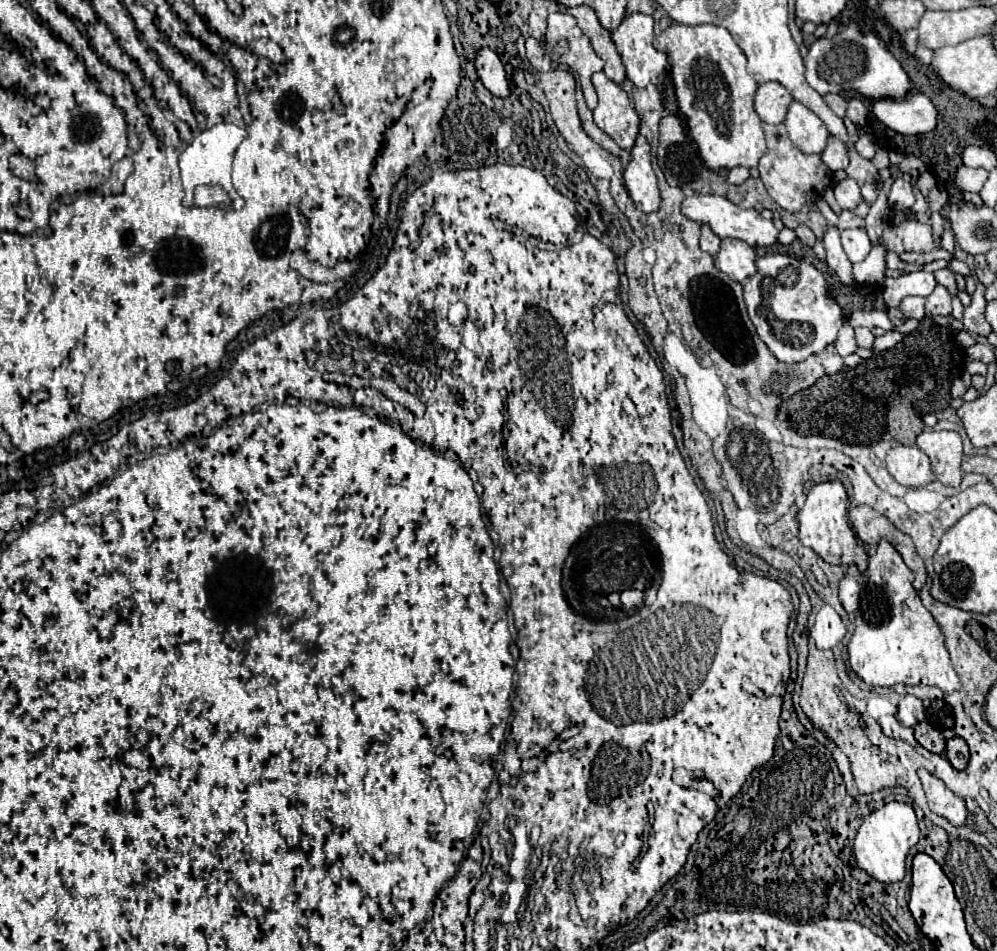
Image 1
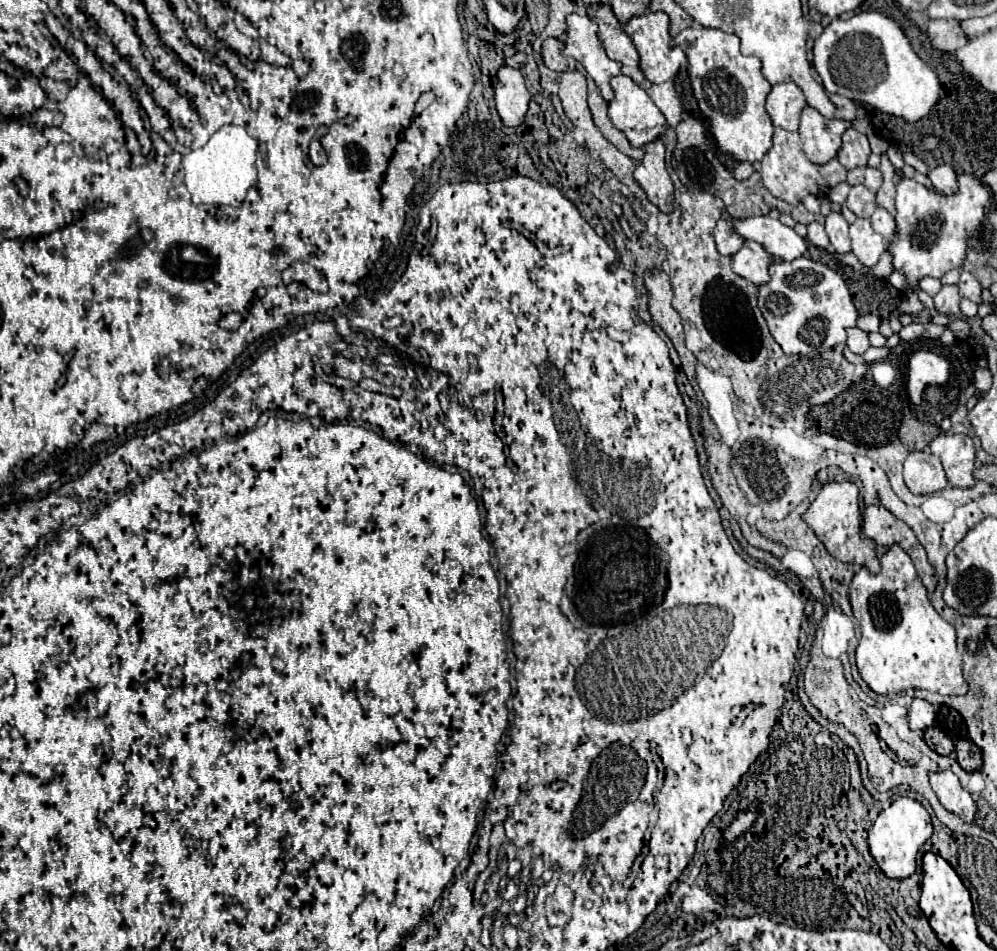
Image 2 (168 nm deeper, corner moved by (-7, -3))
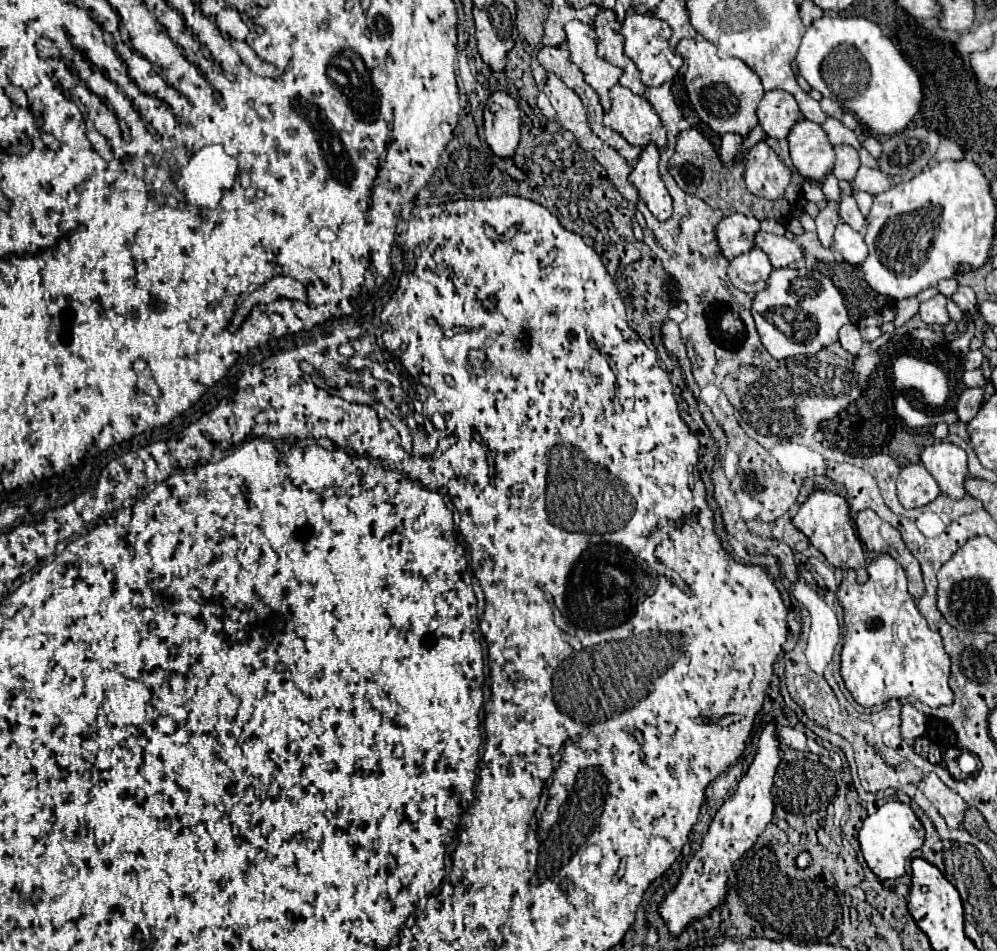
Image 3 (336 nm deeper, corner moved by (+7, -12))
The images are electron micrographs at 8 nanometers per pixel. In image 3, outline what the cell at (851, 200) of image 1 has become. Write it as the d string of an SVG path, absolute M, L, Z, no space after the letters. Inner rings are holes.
M852 195L842 197L842 201L840 201L840 217L842 217L844 223L848 223L856 231L864 229L864 215L860 213L860 209L858 209Z

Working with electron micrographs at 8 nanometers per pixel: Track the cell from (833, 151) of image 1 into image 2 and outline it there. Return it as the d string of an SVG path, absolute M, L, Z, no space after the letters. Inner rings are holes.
M846 128L842 134L842 148L838 150L838 162L846 170L854 170L860 166L866 166L870 154L870 146L864 134L860 134L856 128Z

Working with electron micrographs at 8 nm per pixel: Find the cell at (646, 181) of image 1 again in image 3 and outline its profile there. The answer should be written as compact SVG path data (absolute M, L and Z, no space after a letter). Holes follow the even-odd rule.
M646 145L630 173L630 183L640 191L642 201L658 221L672 217L672 197L658 173L660 153L656 145Z

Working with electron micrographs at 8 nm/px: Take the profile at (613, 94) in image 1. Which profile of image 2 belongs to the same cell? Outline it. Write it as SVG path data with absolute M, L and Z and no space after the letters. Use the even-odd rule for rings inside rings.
M614 76L610 80L610 86L614 90L614 100L608 106L608 116L610 116L612 124L626 134L628 142L634 148L642 148L644 144L648 144L648 142L652 142L652 140L656 140L658 136L664 134L666 120L664 120L662 112L656 108L656 104L650 100L650 96L646 94L646 90L642 90L628 76Z

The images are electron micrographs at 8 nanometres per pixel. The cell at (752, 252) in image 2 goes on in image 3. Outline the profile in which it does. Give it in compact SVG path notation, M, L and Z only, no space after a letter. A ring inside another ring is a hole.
M752 249L750 253L738 255L730 261L728 277L732 285L744 293L758 293L766 287L770 273L774 271L768 255L762 249Z

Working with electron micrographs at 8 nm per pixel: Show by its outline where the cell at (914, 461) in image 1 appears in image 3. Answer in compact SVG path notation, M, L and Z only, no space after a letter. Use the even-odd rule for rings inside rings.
M906 465L898 477L898 499L906 509L924 507L940 495L936 479L920 465Z

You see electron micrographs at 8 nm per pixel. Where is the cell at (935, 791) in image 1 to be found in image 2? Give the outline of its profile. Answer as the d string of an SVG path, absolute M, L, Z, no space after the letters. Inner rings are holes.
M944 770L944 772L932 772L930 774L930 786L936 792L940 804L948 812L960 816L968 824L974 822L976 804L970 798L970 794L960 786L960 782L958 782L958 778L956 778L954 772L948 772L948 770Z

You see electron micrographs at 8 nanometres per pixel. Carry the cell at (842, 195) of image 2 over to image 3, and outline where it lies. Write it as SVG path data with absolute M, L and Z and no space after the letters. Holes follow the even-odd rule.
M832 173L825 177L822 191L827 200L840 200L841 190L839 187L839 180Z

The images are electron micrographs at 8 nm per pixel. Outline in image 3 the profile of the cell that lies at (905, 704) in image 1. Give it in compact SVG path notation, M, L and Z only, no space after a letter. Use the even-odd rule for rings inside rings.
M910 703L902 707L902 737L904 739L916 739L924 735L927 727L927 717L914 709Z

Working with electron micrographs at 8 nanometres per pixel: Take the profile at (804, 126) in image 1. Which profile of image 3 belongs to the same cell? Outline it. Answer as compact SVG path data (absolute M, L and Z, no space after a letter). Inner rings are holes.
M800 119L792 127L788 143L792 163L804 179L822 181L832 171L836 155L828 141L828 135L818 123Z

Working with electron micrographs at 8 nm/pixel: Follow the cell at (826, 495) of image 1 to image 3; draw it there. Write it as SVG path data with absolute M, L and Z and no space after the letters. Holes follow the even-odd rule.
M814 491L802 505L800 511L792 517L792 523L810 539L810 543L826 557L826 561L840 569L856 569L866 571L866 561L862 553L862 543L852 527L850 509L844 497L828 491Z

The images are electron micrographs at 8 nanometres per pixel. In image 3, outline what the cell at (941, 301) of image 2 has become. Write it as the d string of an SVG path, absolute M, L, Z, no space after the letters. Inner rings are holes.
M936 295L930 301L924 301L920 305L920 317L926 325L946 325L950 321L950 315L946 311L946 297L944 295Z

